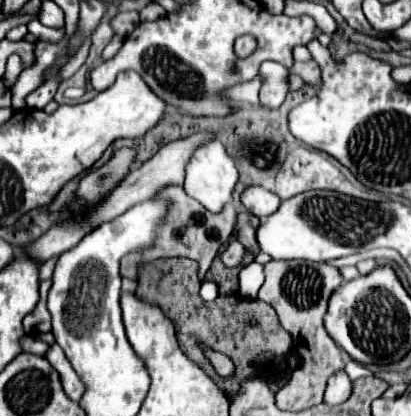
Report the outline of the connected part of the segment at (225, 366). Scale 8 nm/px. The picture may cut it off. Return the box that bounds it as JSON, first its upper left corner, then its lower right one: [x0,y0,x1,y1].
[202,346,234,378]

